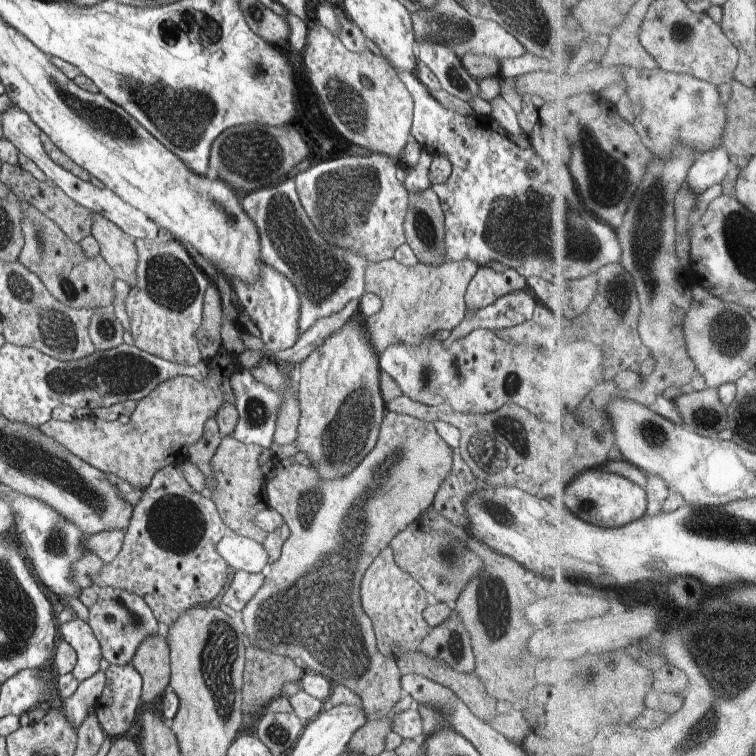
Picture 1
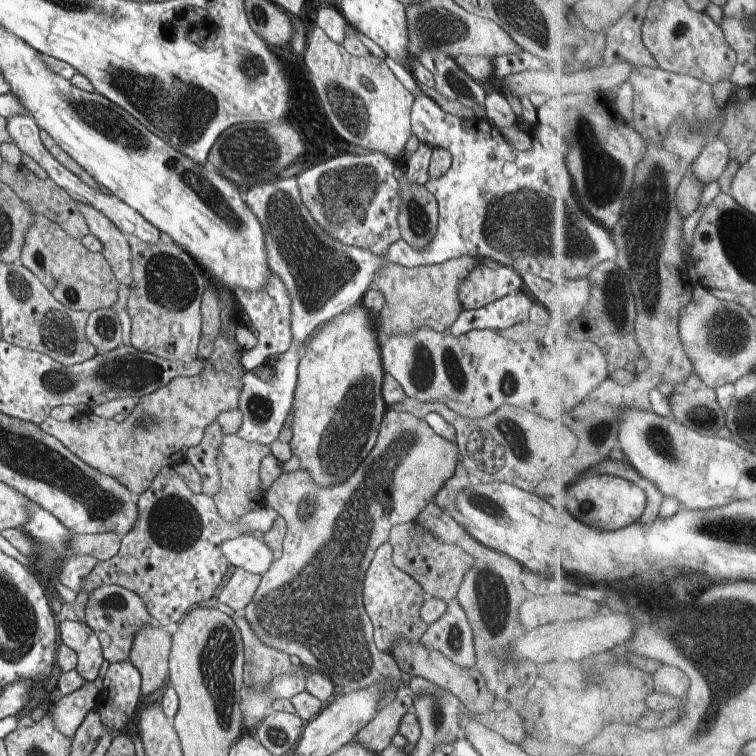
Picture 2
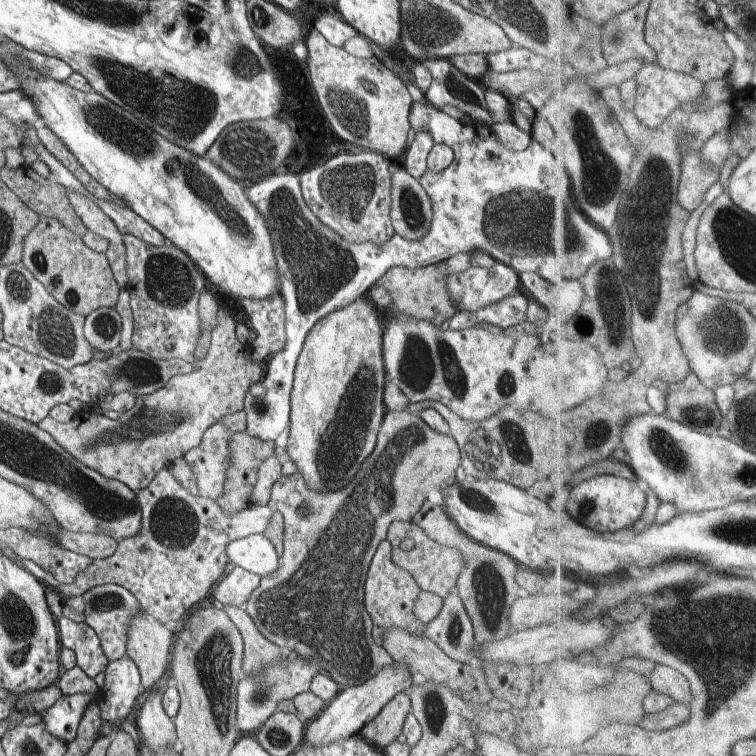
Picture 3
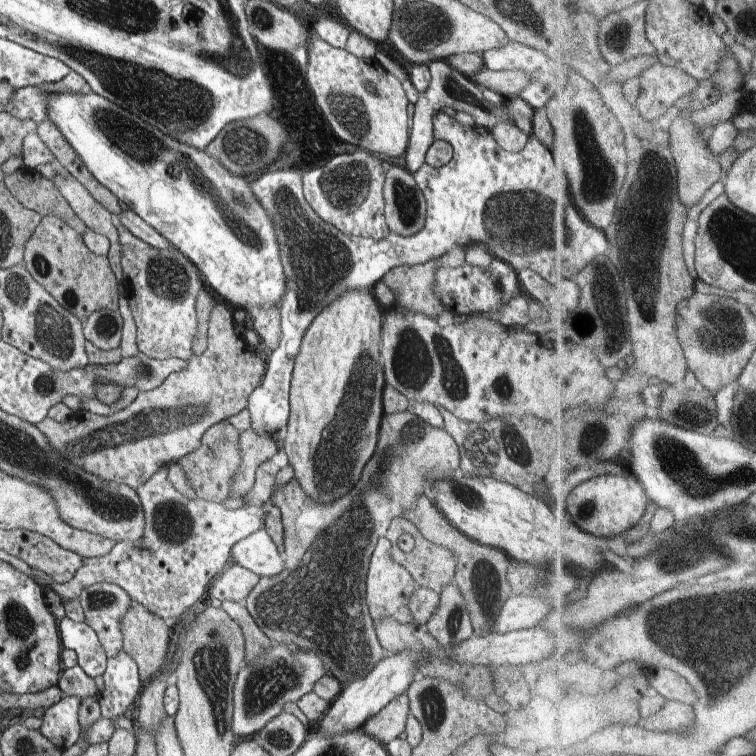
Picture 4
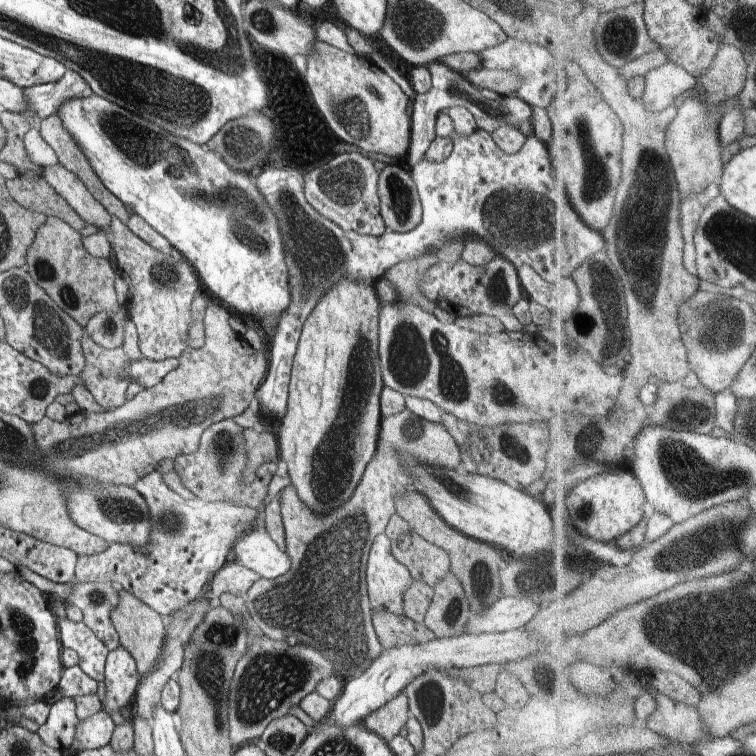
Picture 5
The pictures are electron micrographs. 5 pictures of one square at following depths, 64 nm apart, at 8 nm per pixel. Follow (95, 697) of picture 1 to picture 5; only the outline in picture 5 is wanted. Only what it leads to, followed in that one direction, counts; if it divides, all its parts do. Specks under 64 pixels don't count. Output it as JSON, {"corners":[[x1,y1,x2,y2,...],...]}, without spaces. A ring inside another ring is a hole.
{"corners":[[62,696,58,702,51,704,47,721,37,733,50,748,64,752,70,750,76,736,76,702,72,697]]}

